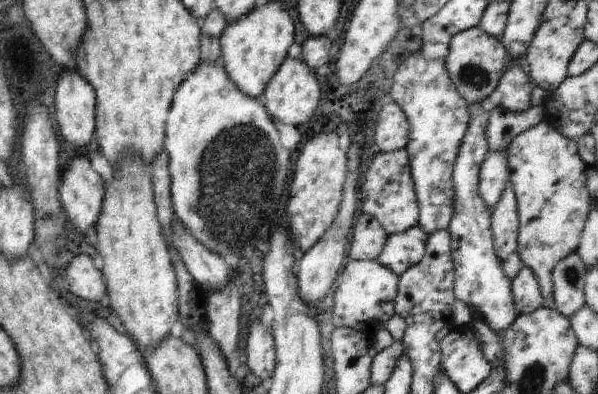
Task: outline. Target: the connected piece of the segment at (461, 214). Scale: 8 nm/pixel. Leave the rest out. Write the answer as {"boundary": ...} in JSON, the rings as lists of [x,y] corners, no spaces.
{"boundary":[[[480,104],[472,105],[468,108],[470,113],[469,127],[463,138],[459,153],[453,170],[453,185],[455,192],[455,205],[453,219],[450,223],[449,235],[451,238],[450,248],[452,260],[454,263],[454,296],[469,304],[472,308],[479,309],[478,318],[484,321],[492,330],[499,334],[509,329],[513,322],[518,318],[517,308],[514,304],[511,280],[504,274],[501,260],[495,253],[494,239],[491,231],[491,212],[485,207],[483,200],[478,192],[479,172],[488,154],[488,139],[486,134],[486,125],[488,122],[488,113],[483,111]]]}

